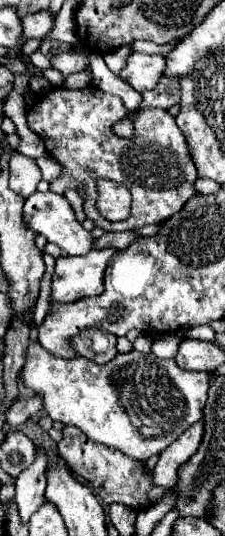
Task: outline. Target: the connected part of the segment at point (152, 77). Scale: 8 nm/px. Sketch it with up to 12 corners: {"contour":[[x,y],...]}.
{"contour":[[131,53],[119,77],[143,93],[157,85],[165,57]]}

